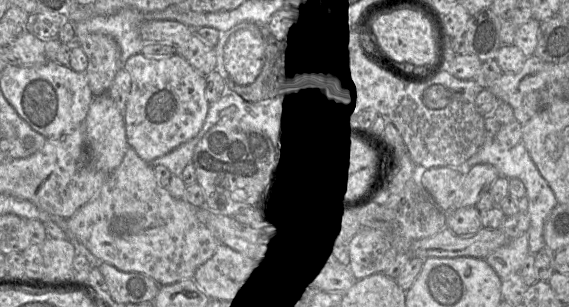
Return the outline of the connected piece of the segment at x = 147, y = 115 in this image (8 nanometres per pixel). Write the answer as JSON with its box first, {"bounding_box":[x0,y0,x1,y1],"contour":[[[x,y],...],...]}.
{"bounding_box":[123,53,210,163],"contour":[[[141,53],[123,64],[131,79],[131,91],[123,115],[127,142],[146,163],[166,155],[194,138],[201,130],[210,103],[206,98],[205,76],[183,57],[149,58]]]}

